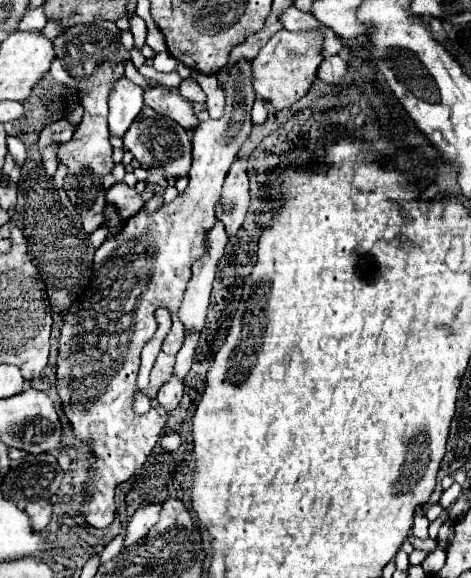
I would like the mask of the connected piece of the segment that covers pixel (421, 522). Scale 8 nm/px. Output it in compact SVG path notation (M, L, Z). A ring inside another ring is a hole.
M415 514L415 522L413 522L413 528L411 532L419 538L427 538L427 526L429 526L429 520L423 516L423 514Z

